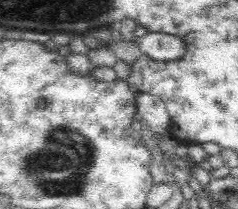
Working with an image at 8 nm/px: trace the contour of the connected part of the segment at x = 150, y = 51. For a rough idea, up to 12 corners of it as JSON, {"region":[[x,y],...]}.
{"region":[[159,32],[137,37],[142,55],[158,62],[184,54],[180,37]]}

